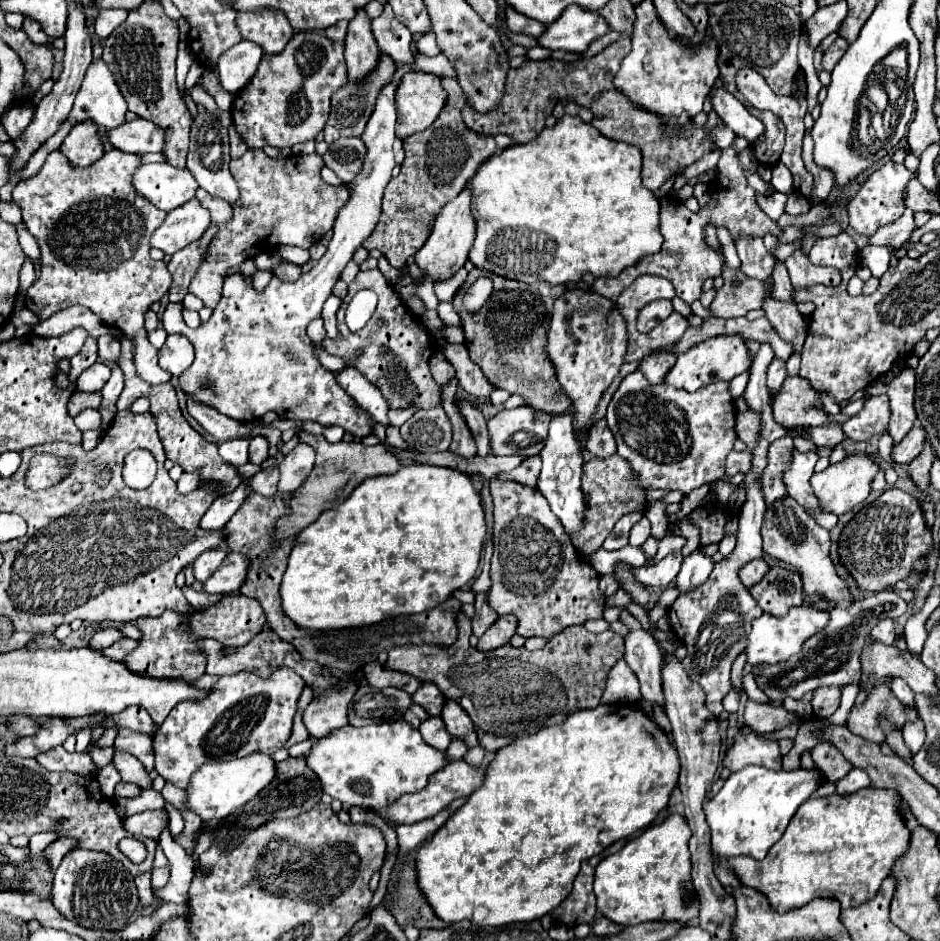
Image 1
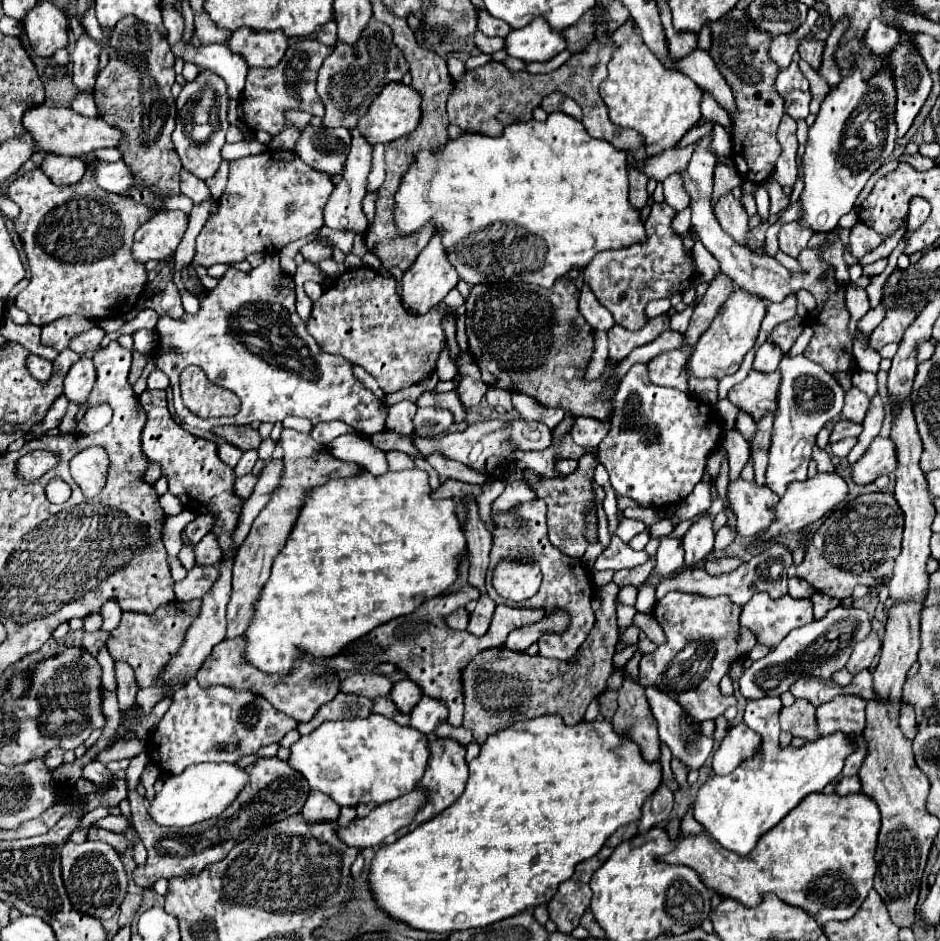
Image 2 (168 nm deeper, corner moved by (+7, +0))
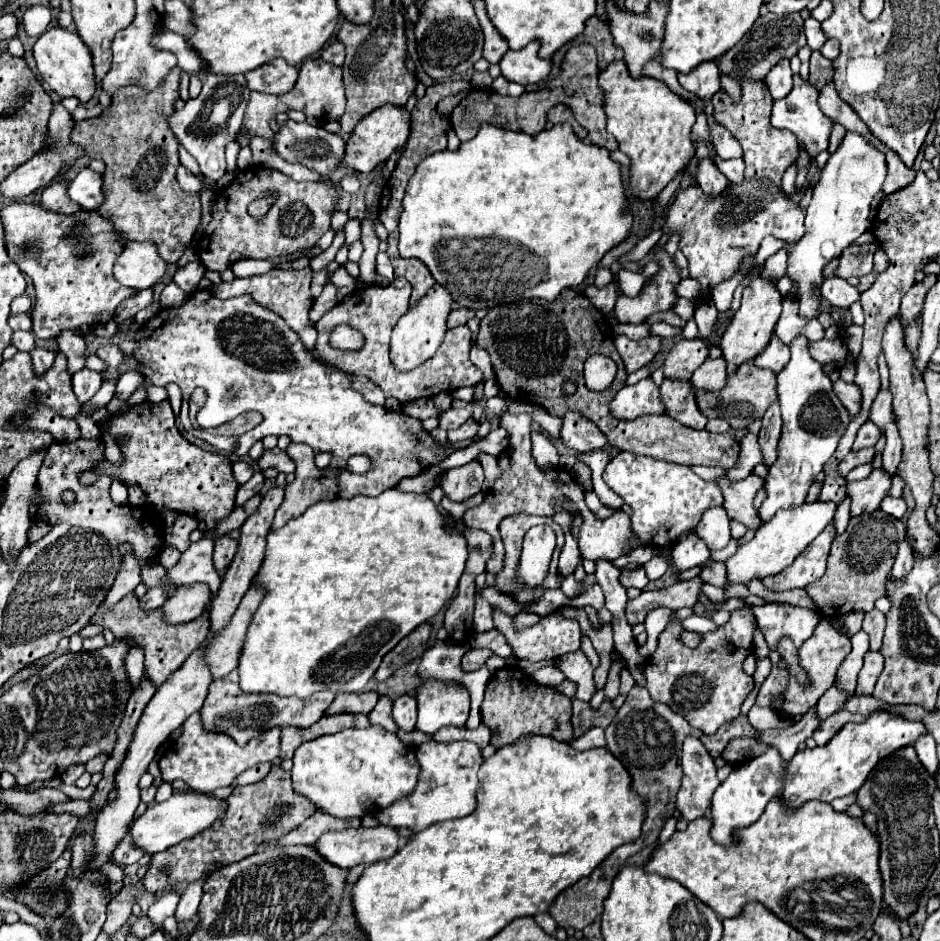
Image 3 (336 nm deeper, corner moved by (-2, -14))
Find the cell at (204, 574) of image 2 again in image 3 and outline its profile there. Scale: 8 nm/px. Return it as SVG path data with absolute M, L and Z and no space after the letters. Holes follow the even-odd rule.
M188 584L180 586L174 596L170 596L162 610L166 616L166 622L172 624L182 624L198 618L200 614L206 612L206 604L210 598L210 588L206 584Z

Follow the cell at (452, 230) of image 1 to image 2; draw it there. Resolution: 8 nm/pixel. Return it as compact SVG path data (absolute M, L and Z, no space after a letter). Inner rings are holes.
M433 234L431 242L427 244L427 248L419 254L419 258L415 260L415 264L403 274L401 280L401 288L403 288L403 308L411 314L427 314L429 310L433 310L439 302L443 302L443 298L449 294L449 290L453 290L459 282L459 276L455 272L455 268L449 264L445 248L441 244L441 234Z

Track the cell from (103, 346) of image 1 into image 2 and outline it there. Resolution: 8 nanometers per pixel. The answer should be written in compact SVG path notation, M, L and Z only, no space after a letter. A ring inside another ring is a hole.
M93 326L91 330L87 330L87 332L83 332L83 334L77 334L77 336L69 342L69 348L71 348L73 352L77 352L77 354L87 354L87 352L95 350L95 348L101 344L103 336L105 336L105 330L99 328L99 326Z

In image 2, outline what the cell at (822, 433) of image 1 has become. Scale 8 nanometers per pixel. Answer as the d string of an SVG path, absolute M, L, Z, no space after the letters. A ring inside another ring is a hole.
M841 418L841 420L835 424L835 428L833 428L831 442L839 442L839 440L843 440L843 438L849 438L849 436L859 436L861 432L863 432L863 426L861 426L861 424Z

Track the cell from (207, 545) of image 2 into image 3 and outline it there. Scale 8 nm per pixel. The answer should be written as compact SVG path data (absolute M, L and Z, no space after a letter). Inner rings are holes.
M224 536L224 538L218 538L214 542L214 568L216 572L222 576L226 572L226 568L230 566L234 554L236 554L236 548L238 548L238 542Z

